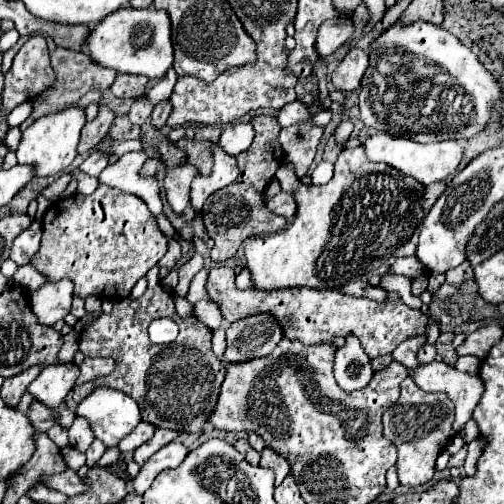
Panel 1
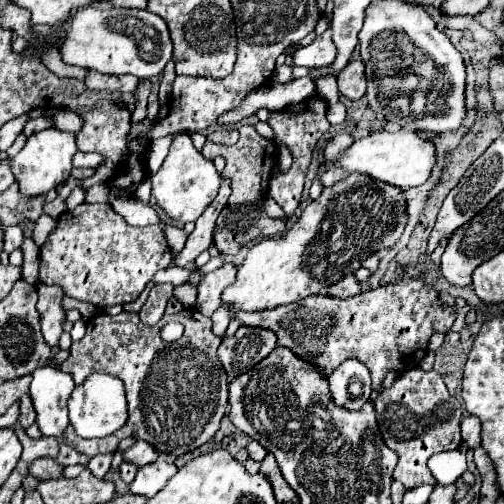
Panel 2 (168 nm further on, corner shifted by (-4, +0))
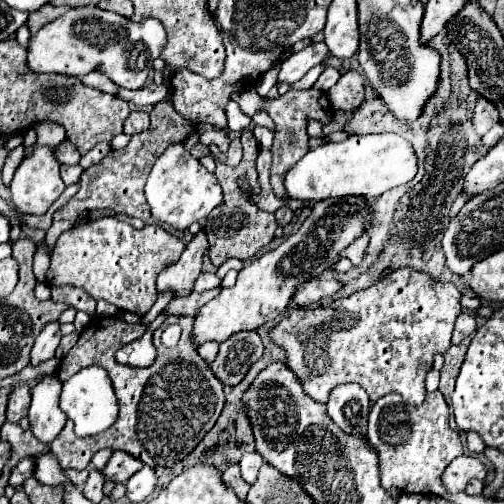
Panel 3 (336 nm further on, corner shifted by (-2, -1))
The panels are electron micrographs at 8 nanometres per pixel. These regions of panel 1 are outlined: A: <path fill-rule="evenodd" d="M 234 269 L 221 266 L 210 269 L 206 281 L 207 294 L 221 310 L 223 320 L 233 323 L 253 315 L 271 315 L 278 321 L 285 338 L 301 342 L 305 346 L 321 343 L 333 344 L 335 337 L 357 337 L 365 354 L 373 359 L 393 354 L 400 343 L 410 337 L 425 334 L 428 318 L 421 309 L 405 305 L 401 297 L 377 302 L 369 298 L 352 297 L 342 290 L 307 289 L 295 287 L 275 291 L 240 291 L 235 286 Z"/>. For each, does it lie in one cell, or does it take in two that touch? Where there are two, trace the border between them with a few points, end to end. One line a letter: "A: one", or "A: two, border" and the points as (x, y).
A: one

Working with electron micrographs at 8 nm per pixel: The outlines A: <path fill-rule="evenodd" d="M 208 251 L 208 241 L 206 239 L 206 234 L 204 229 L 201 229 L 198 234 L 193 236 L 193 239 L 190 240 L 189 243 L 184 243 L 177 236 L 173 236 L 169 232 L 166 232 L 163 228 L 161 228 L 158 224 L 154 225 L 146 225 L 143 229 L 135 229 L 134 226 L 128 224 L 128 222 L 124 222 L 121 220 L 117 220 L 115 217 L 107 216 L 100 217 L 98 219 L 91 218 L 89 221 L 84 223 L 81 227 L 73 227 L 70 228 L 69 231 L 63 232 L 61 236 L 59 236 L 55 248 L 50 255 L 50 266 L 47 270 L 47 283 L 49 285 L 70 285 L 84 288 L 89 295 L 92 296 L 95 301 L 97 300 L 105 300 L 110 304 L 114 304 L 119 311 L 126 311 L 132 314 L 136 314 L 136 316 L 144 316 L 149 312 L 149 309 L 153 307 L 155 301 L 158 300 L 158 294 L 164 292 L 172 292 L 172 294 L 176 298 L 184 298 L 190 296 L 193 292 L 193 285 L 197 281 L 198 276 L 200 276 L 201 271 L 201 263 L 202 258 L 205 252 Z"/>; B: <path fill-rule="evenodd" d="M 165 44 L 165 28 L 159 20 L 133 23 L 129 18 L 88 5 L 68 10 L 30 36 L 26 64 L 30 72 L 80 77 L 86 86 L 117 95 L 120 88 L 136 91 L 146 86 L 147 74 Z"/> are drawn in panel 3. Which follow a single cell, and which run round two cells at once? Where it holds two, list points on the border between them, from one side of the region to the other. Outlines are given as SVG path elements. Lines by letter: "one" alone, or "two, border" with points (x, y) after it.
A: two, border (186, 243), (178, 260), (168, 265), (155, 278), (155, 286), (158, 293)
B: two, border (81, 78), (93, 70), (100, 70), (120, 87)

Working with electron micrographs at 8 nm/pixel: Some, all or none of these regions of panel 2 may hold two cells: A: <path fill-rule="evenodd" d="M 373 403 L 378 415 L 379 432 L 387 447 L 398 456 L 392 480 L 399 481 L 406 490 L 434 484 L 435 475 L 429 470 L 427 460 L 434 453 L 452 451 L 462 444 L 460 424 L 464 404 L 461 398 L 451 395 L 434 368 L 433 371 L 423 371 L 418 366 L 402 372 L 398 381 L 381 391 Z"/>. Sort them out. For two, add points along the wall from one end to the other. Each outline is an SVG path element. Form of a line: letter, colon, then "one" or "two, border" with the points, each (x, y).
A: one

